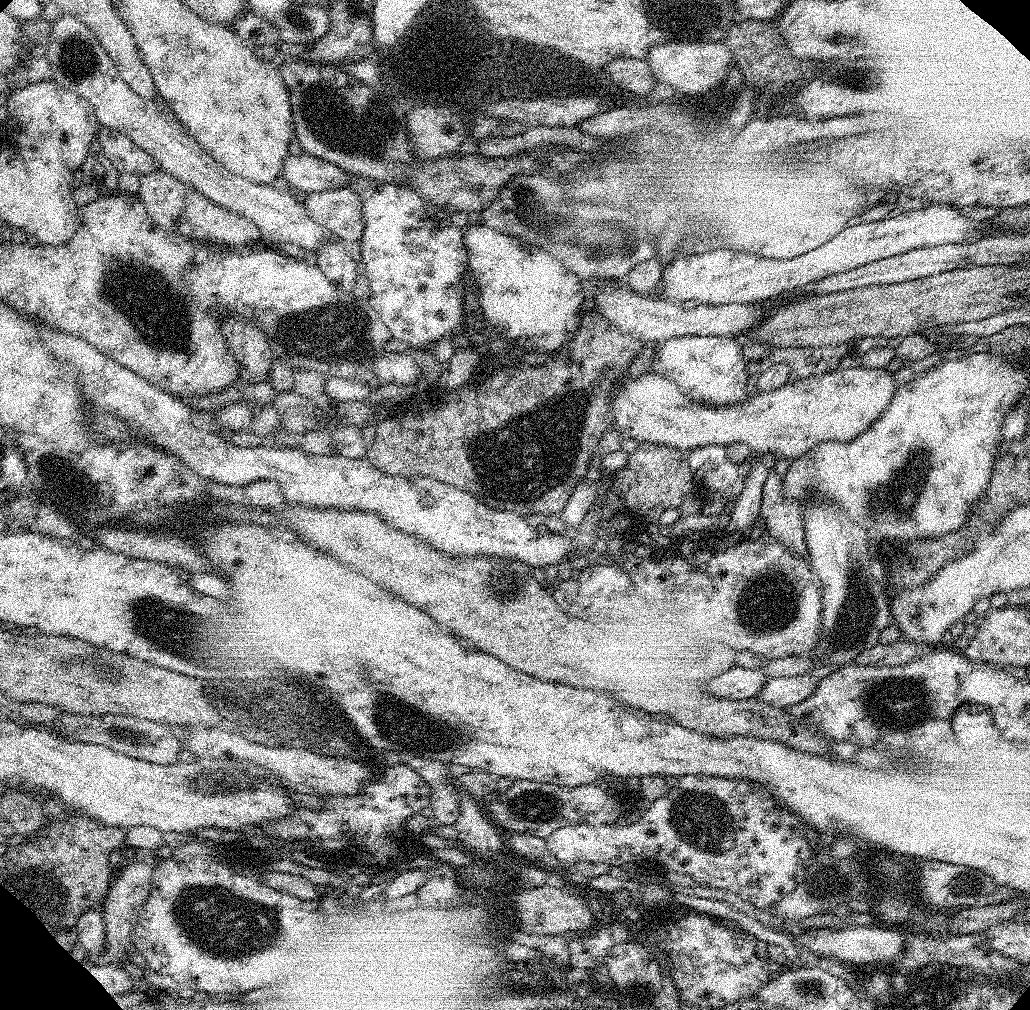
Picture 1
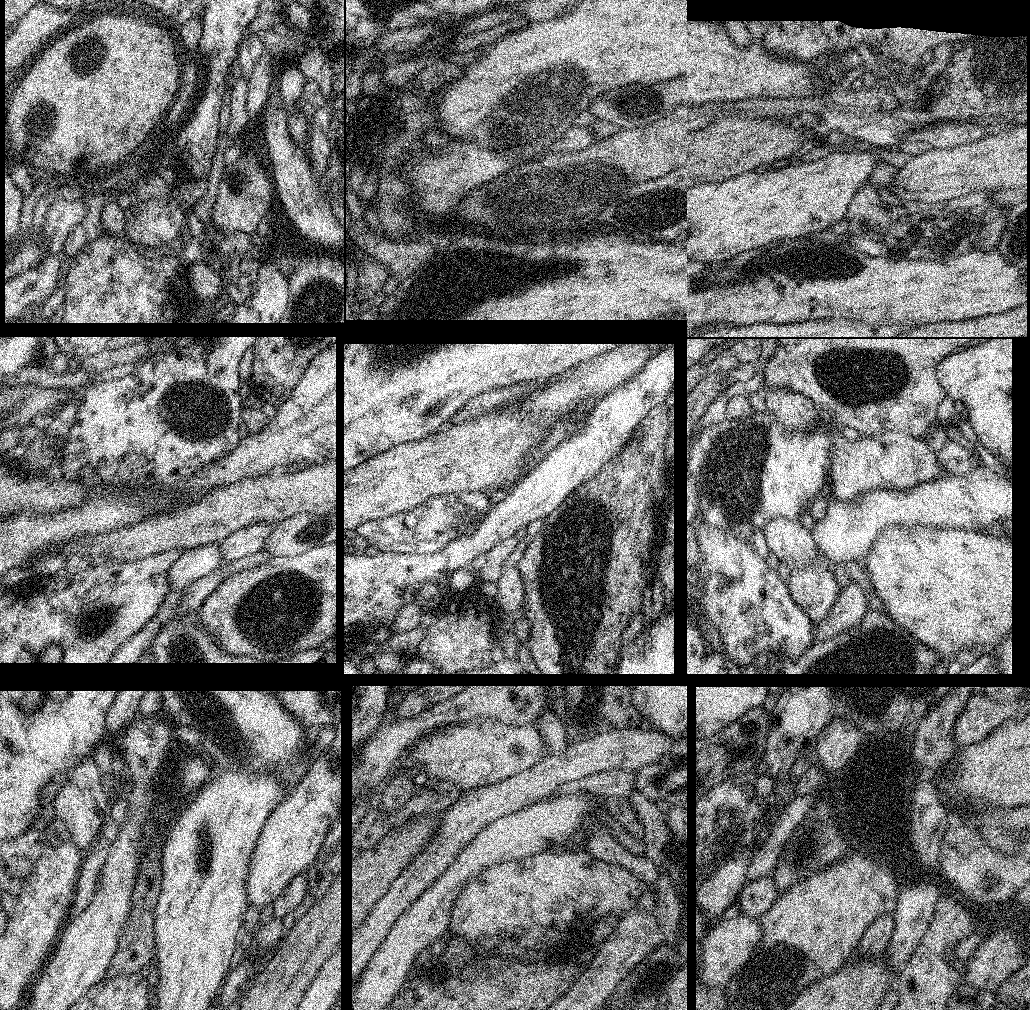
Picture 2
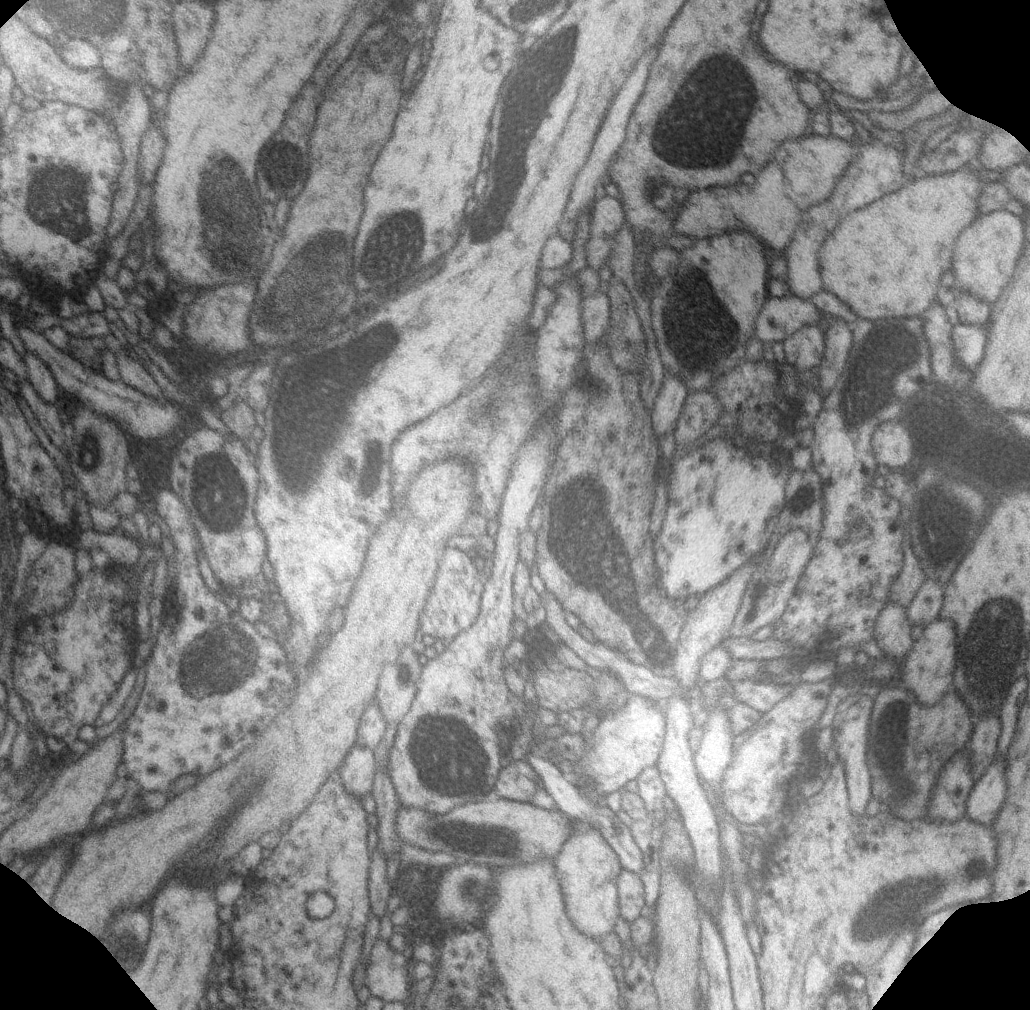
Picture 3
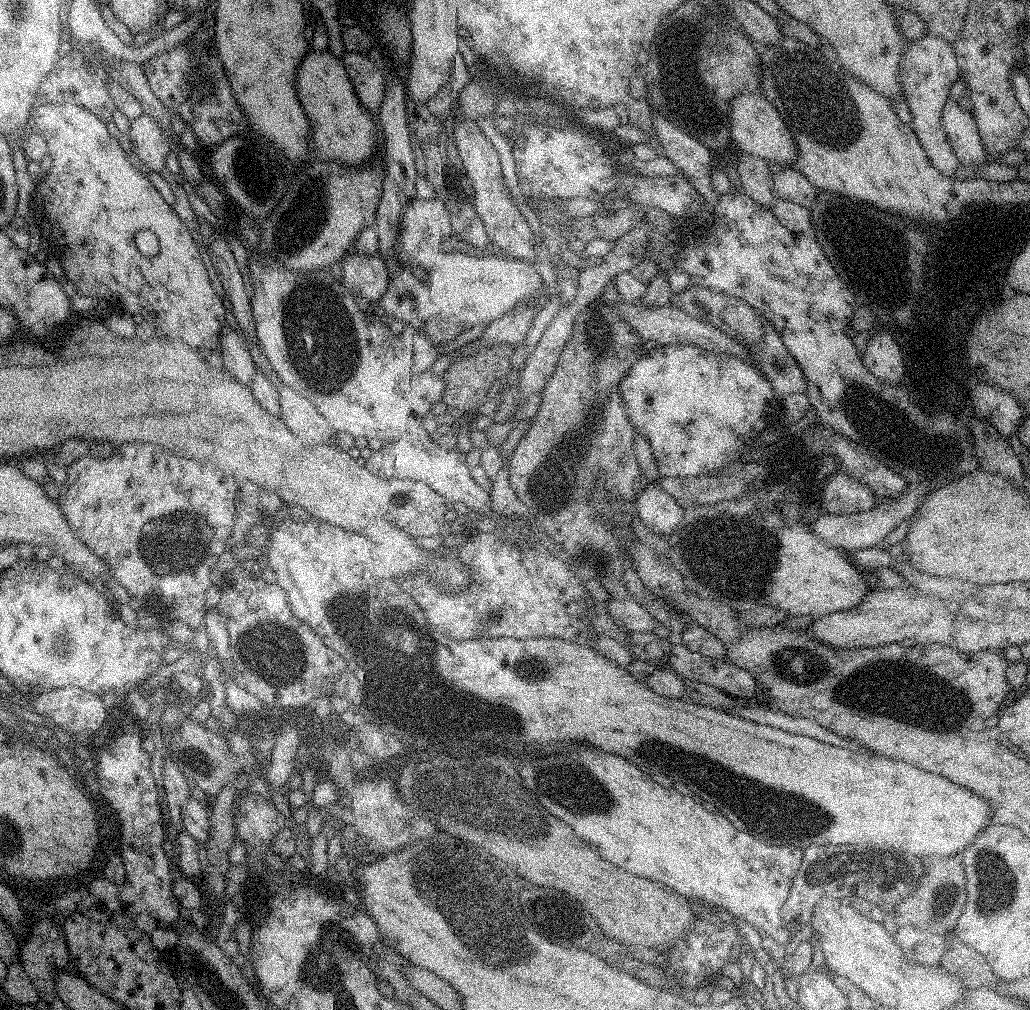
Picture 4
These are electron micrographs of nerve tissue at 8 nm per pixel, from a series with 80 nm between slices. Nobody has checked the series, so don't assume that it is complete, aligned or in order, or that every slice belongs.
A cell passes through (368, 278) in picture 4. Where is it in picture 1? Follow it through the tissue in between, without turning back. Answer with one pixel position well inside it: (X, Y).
(783, 518)

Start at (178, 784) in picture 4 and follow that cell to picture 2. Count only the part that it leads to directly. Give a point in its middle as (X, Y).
(239, 115)

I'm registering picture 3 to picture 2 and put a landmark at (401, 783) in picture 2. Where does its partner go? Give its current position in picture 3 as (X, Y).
(623, 794)

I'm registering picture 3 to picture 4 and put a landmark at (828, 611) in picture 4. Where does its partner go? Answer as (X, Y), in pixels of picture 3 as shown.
(722, 242)

